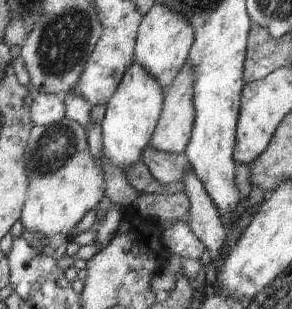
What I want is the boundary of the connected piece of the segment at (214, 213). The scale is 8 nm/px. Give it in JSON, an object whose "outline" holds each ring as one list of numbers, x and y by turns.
{"outline":[[193,170,184,172,181,182,184,184,184,192,190,202,189,227,214,260,220,255,228,239,225,225,220,219,215,203]]}

